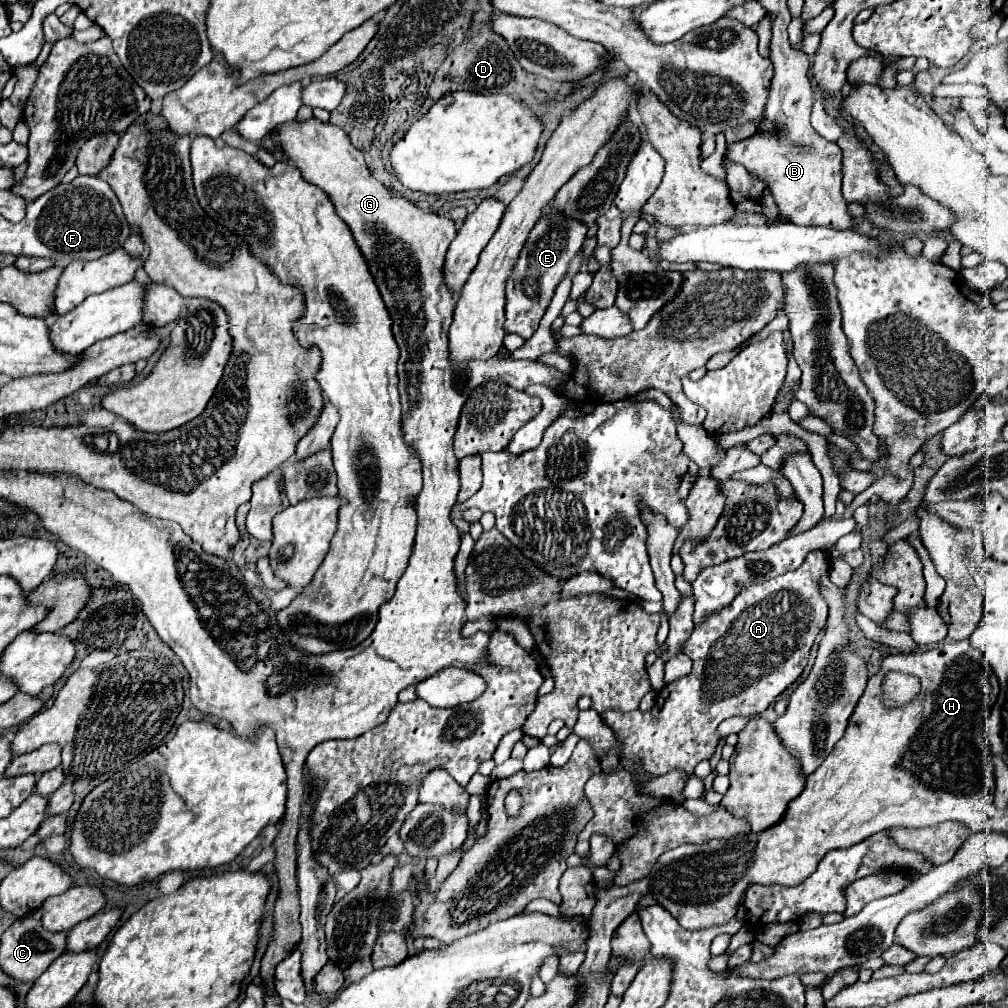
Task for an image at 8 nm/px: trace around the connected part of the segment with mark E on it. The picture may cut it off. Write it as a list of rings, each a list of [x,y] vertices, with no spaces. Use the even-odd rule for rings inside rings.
[[[548,202],[542,208],[542,216],[532,228],[528,242],[524,244],[518,262],[506,280],[506,322],[504,322],[506,332],[514,332],[524,340],[528,340],[536,332],[554,296],[556,286],[568,274],[570,260],[582,248],[586,232],[588,226],[584,222],[560,214],[554,208],[554,202]]]

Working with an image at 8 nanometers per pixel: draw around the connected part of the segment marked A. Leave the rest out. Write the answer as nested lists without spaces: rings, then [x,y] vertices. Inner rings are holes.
[[[814,550],[808,554],[804,564],[788,572],[784,576],[776,576],[762,584],[744,586],[732,604],[712,612],[704,624],[696,624],[690,638],[684,642],[682,652],[692,660],[692,672],[666,684],[658,696],[652,710],[642,712],[636,709],[632,712],[622,710],[606,710],[600,712],[602,722],[614,732],[620,742],[618,758],[624,770],[628,770],[634,778],[636,790],[640,790],[640,768],[648,776],[662,776],[674,768],[694,770],[700,760],[706,760],[714,754],[720,734],[718,724],[730,716],[756,716],[762,714],[790,684],[794,684],[802,670],[808,664],[810,648],[814,644],[816,634],[826,624],[828,604],[820,596],[816,578],[830,570],[830,558],[824,550]]]

